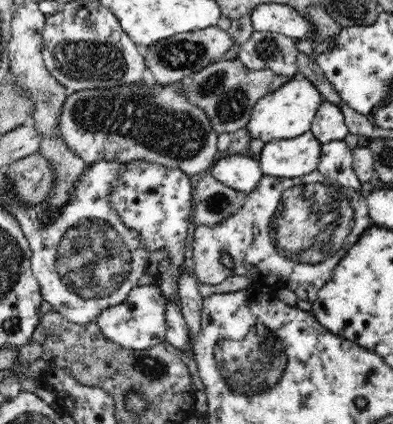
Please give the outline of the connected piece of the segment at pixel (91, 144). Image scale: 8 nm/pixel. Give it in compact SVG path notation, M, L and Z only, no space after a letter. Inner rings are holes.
M142 81L111 90L76 91L65 99L59 133L89 165L101 160L120 164L142 160L194 175L216 163L218 135L204 109L189 103L176 83L164 87Z

